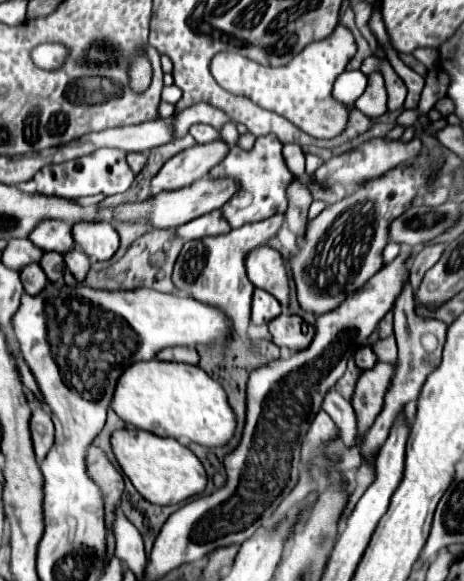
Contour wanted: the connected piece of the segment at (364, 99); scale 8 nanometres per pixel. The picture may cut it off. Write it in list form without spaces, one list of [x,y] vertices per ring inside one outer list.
[[[375,70],[369,76],[369,84],[367,90],[363,92],[363,96],[355,102],[355,108],[361,110],[365,116],[369,118],[379,118],[387,112],[387,92],[385,92],[385,82],[383,82],[383,74],[379,70]]]

